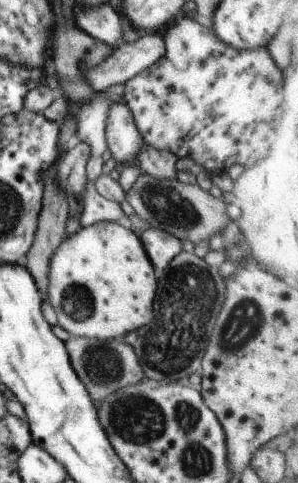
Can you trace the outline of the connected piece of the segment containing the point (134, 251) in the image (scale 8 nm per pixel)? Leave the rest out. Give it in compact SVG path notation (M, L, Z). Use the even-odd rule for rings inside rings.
M101 222L85 226L71 234L55 250L50 259L47 301L58 317L58 325L71 336L106 340L125 336L147 325L154 318L157 278L142 239L119 222Z

